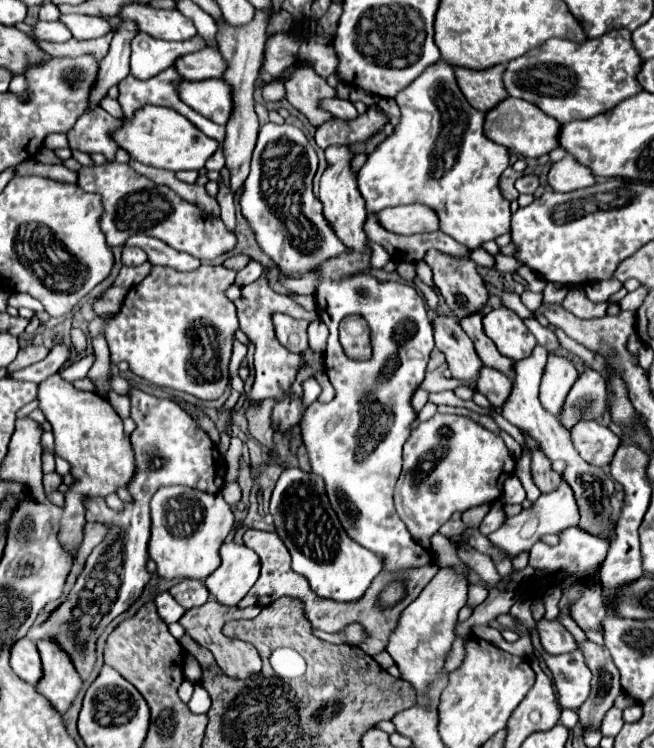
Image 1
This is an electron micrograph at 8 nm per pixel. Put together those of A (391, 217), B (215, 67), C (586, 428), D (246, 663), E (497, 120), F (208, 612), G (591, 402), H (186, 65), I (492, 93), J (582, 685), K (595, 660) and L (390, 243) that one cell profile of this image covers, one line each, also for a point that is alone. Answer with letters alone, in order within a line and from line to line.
A
B H
C
D F
E
G
I
J
K
L

